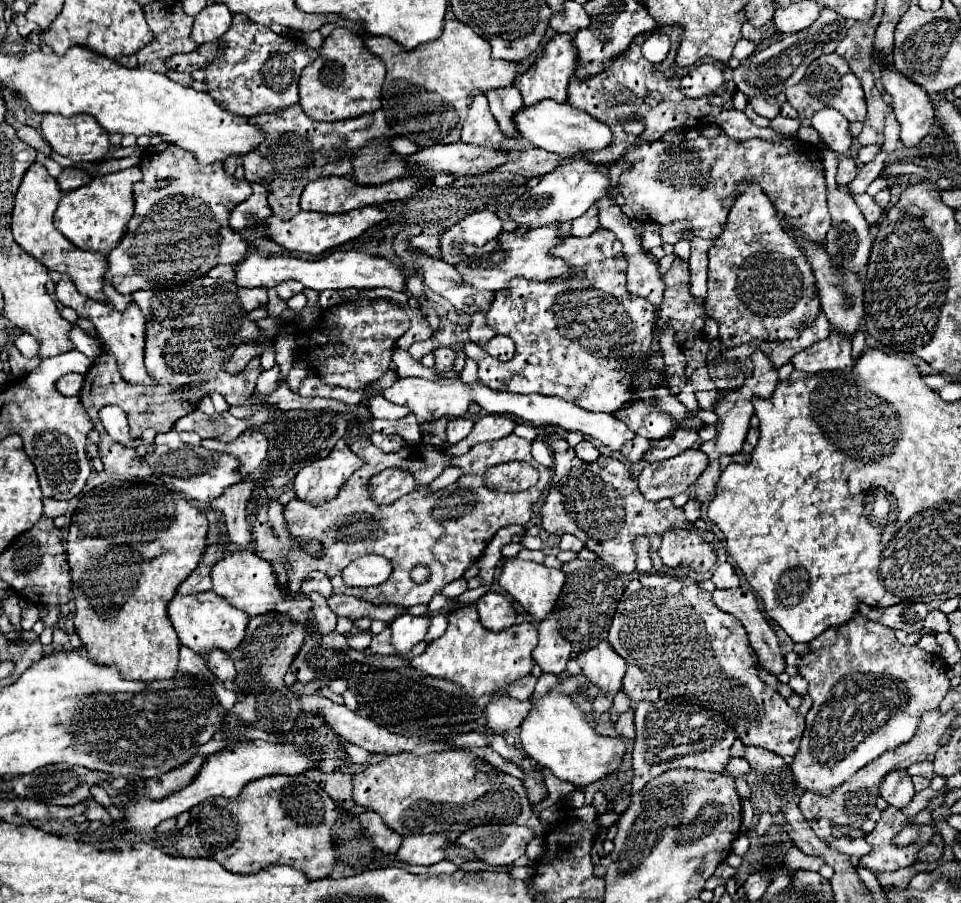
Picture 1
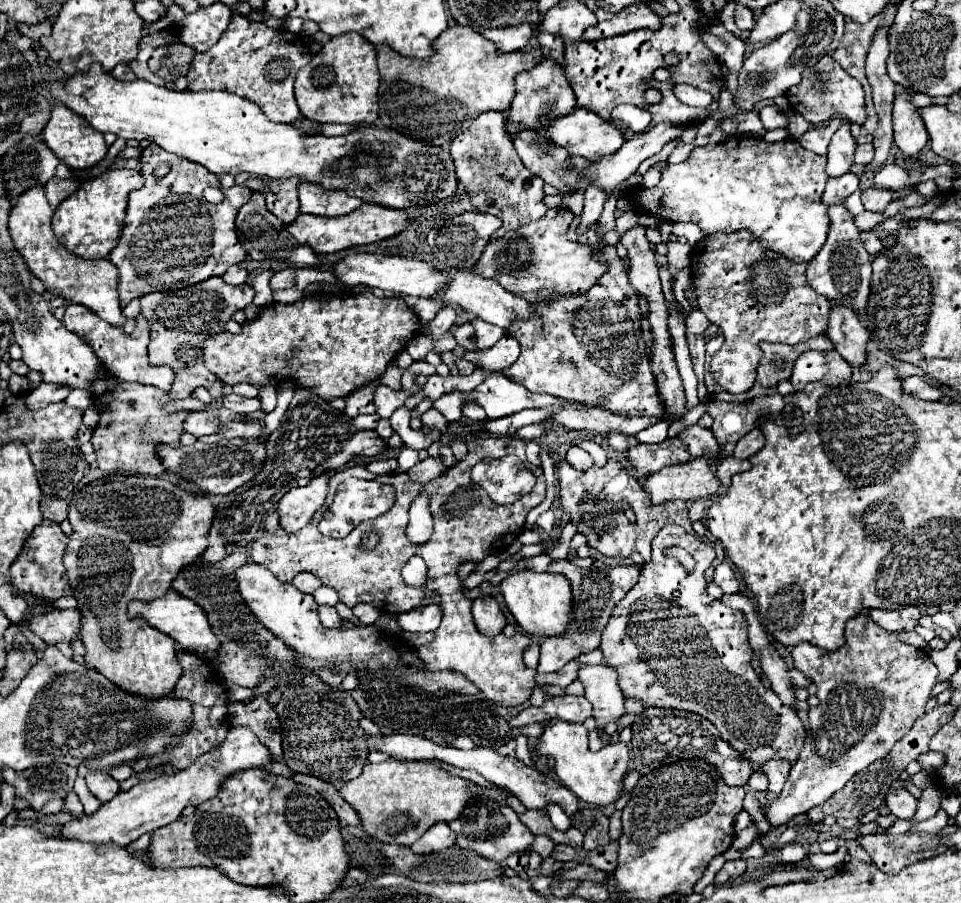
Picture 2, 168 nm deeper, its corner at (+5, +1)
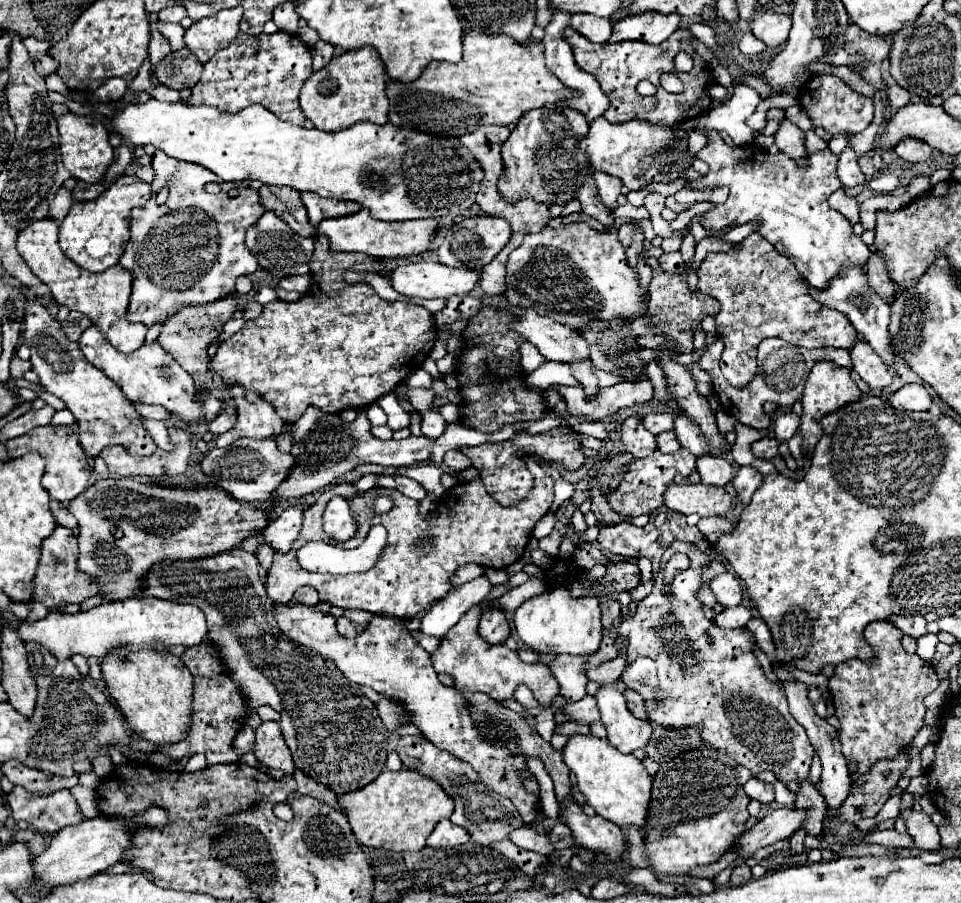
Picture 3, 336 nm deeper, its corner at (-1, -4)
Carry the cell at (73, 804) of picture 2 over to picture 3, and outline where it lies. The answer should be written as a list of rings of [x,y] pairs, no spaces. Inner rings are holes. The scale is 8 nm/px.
[[[14,786],[6,796],[14,820],[26,820],[38,832],[56,832],[64,826],[78,826],[84,816],[68,790],[58,790],[48,796],[30,794],[22,786]]]

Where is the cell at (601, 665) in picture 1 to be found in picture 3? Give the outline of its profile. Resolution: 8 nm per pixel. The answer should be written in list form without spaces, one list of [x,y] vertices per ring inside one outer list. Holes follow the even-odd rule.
[[[606,682],[596,692],[596,702],[602,714],[602,724],[608,732],[608,742],[622,754],[630,754],[636,748],[646,746],[652,736],[652,726],[648,720],[638,720],[630,714],[624,694]]]

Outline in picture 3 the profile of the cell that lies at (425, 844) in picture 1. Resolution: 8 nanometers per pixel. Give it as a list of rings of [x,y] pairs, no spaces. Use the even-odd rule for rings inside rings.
[[[442,820],[438,822],[438,826],[434,828],[434,832],[428,836],[426,846],[436,848],[436,850],[444,850],[444,848],[454,848],[454,846],[462,846],[470,840],[470,836],[466,834],[466,830],[462,830],[460,826],[454,826],[450,820]]]

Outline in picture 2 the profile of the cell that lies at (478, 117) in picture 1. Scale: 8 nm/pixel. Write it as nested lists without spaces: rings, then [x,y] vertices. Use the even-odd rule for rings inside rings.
[[[488,111],[478,115],[472,125],[452,141],[450,153],[456,165],[458,181],[468,191],[472,205],[478,211],[500,217],[504,223],[492,235],[492,241],[498,241],[498,237],[504,237],[504,233],[510,229],[518,229],[520,225],[544,217],[548,211],[542,191],[544,181],[524,167],[512,145],[512,139],[506,133],[506,119],[502,113]]]

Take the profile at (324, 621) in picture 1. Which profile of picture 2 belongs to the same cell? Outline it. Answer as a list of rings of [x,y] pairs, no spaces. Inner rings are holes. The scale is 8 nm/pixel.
[[[320,607],[318,615],[320,615],[320,621],[324,627],[342,627],[342,619],[334,607]]]

